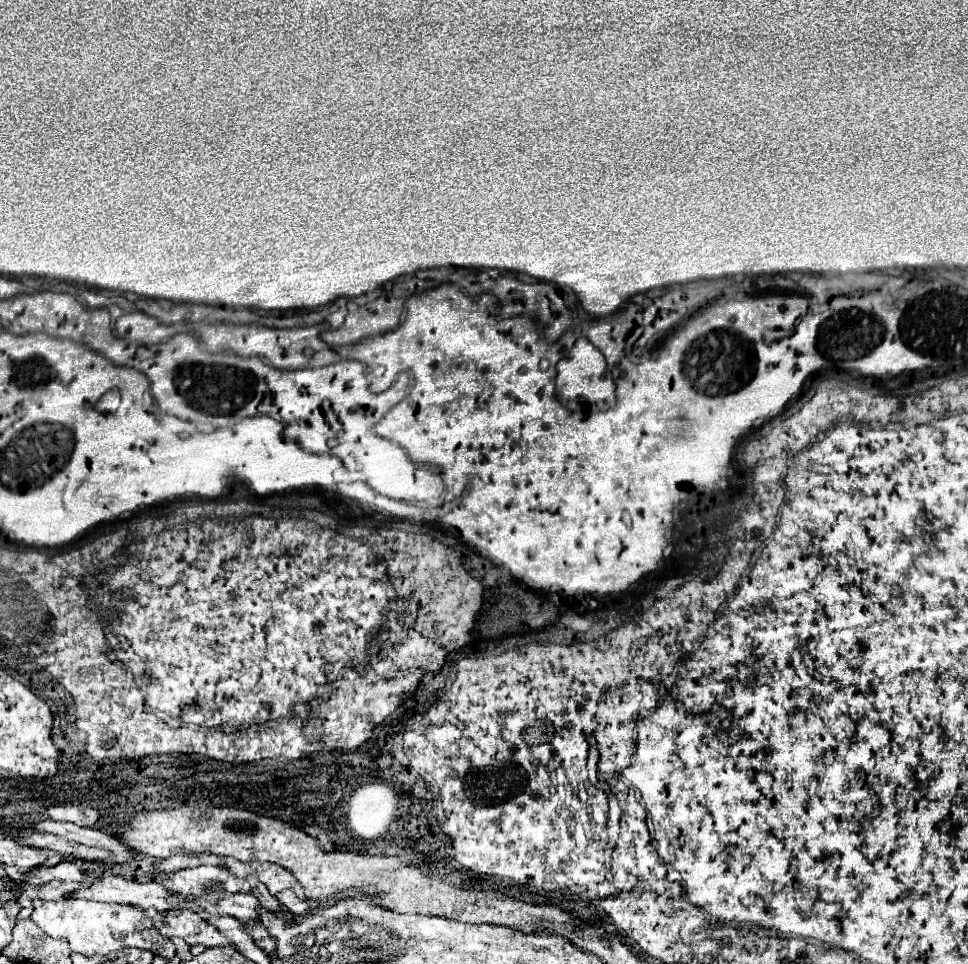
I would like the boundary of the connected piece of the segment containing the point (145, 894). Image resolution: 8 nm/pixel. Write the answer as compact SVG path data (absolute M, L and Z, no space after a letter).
M104 875L102 879L96 879L92 885L88 887L94 887L98 885L98 899L100 901L110 901L110 903L130 903L130 905L136 905L136 907L156 907L156 909L170 909L168 903L166 903L166 895L168 891L164 889L164 885L160 885L158 881L146 881L146 883L140 883L140 881L128 881L128 879L122 879L118 875Z

